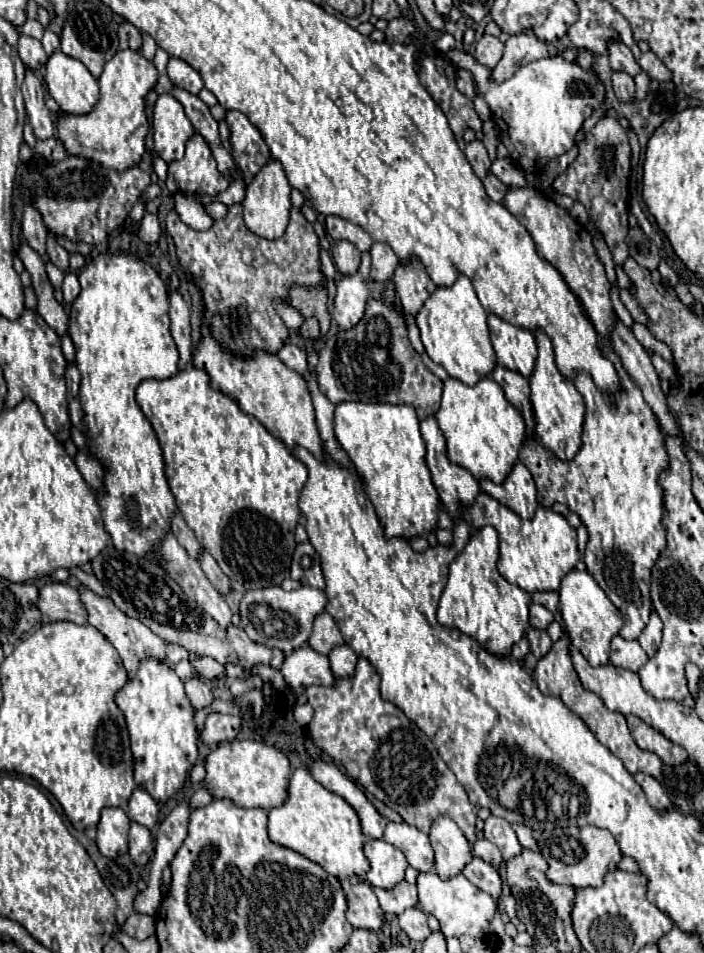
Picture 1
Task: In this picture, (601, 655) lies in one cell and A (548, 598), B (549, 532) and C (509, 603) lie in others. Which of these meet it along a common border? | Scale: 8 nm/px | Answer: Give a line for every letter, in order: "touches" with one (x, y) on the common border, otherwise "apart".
A: touches (558, 602)
B: touches (566, 574)
C: apart

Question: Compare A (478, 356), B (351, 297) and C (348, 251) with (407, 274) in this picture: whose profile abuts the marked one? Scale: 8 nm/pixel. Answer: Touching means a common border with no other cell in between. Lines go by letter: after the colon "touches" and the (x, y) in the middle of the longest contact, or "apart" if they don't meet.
A: touches (424, 302)
B: apart
C: apart

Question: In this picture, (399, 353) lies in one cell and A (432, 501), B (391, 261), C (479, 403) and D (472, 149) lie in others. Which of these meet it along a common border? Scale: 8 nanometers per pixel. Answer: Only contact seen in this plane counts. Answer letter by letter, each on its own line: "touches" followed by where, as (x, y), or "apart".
A: touches (383, 402)
B: apart
C: touches (440, 399)
D: apart

